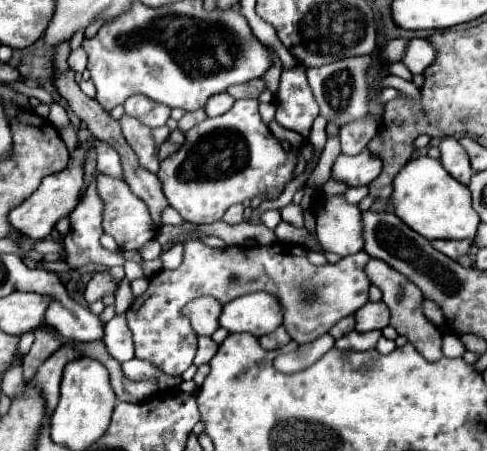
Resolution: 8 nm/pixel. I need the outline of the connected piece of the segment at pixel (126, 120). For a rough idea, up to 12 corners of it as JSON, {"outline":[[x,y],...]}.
{"outline":[[120,119],[138,163],[158,171],[158,149],[170,135],[166,125],[146,127],[138,119]]}

